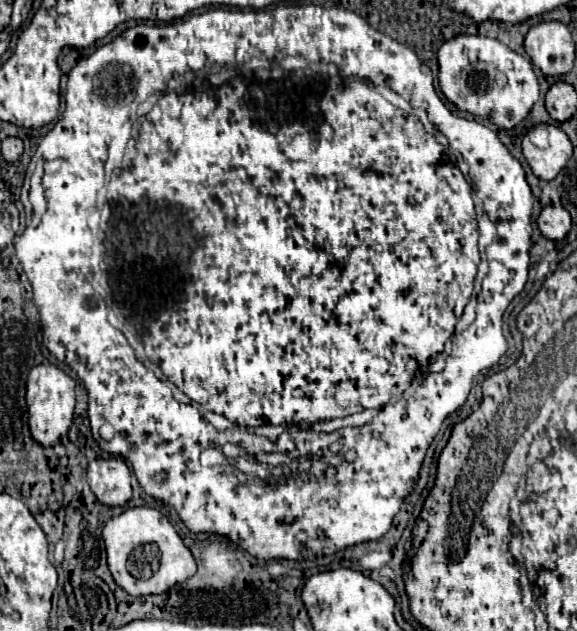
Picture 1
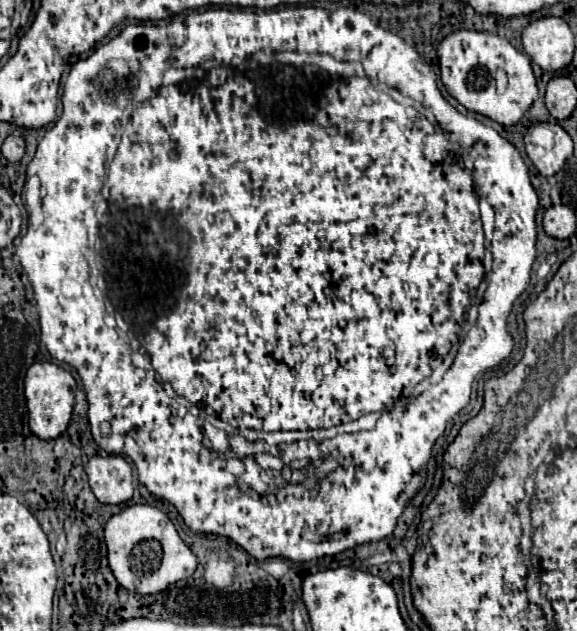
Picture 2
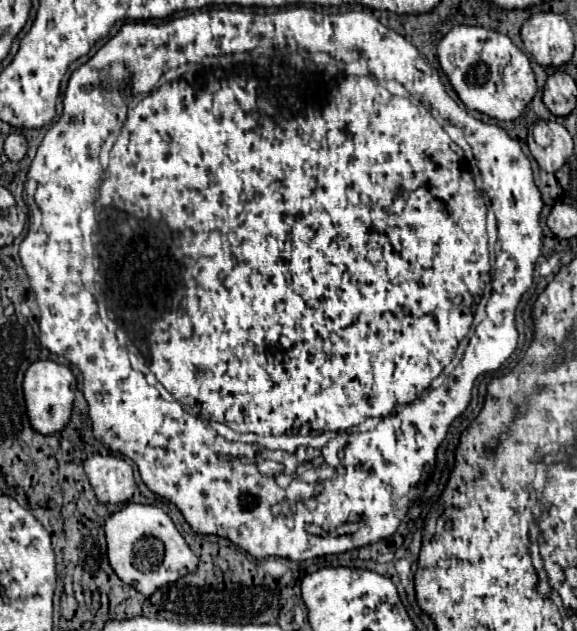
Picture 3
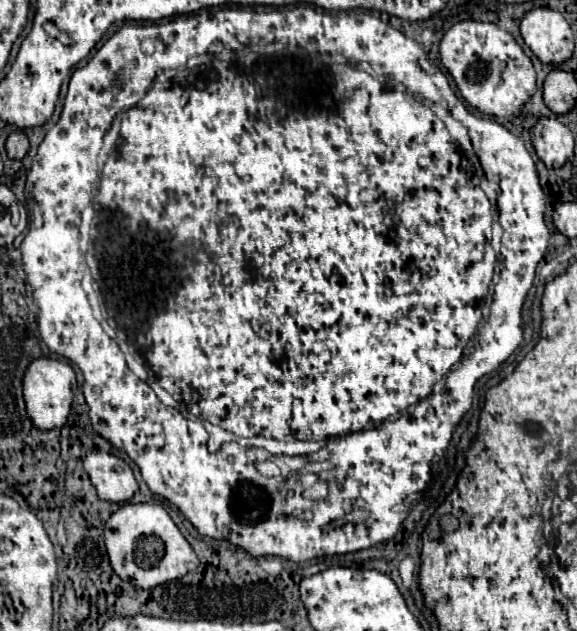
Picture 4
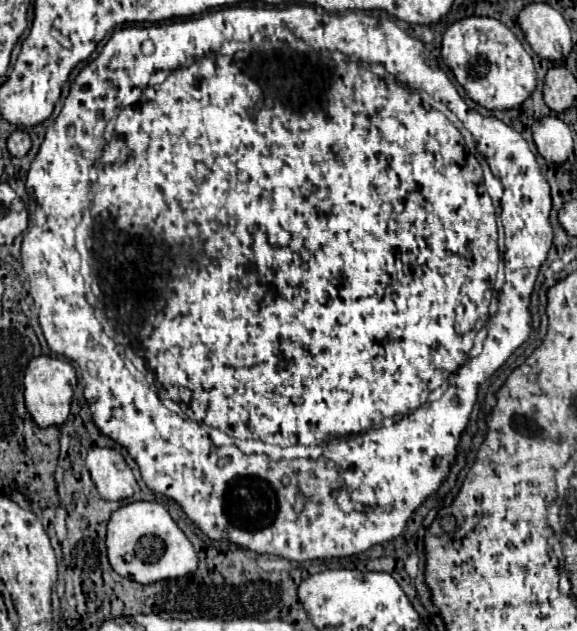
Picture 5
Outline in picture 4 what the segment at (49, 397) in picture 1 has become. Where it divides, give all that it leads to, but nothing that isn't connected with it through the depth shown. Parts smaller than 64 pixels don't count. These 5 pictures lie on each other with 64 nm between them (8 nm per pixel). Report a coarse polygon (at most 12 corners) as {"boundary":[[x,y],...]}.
{"boundary":[[38,358],[24,374],[26,412],[38,430],[62,428],[76,374]]}

